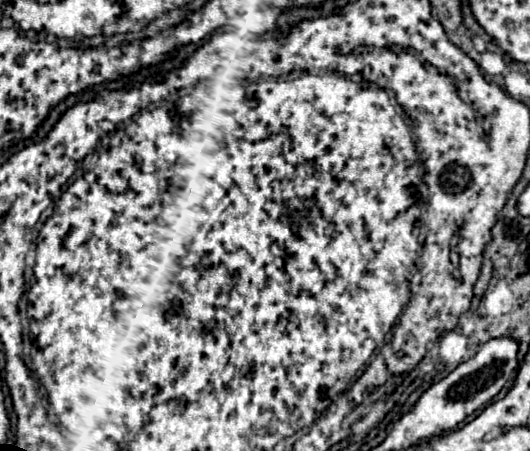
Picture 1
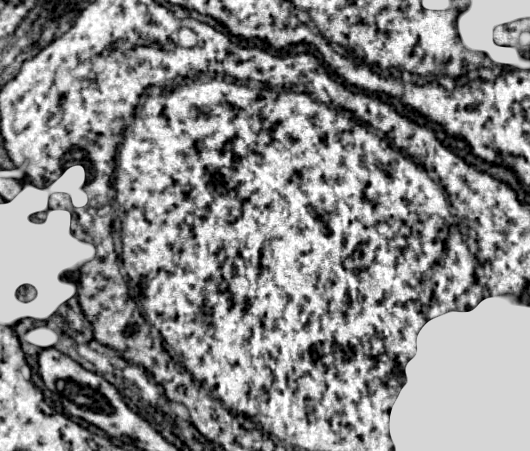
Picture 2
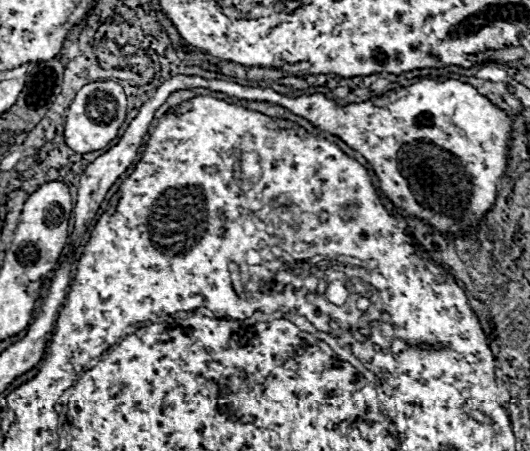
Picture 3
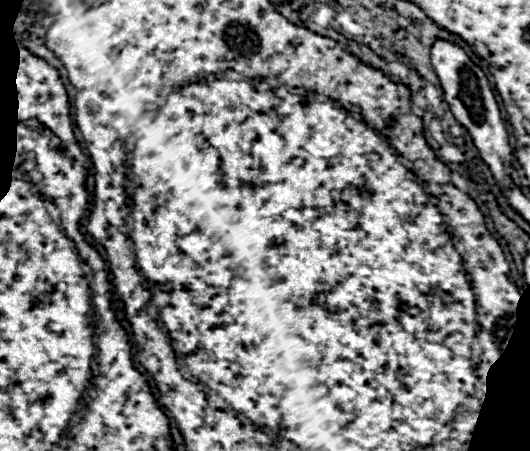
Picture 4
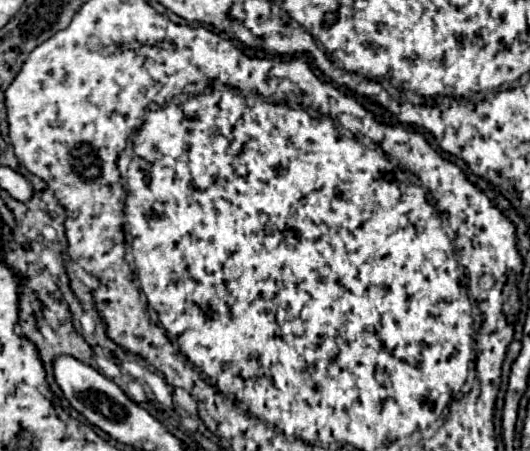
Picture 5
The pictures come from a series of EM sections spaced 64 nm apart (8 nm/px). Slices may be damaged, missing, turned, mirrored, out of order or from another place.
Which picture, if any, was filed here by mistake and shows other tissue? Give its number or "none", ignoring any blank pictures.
3

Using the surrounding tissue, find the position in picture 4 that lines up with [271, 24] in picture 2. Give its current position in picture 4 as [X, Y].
[62, 188]

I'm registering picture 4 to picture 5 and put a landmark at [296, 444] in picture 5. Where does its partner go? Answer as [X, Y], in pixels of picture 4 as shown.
[475, 302]

